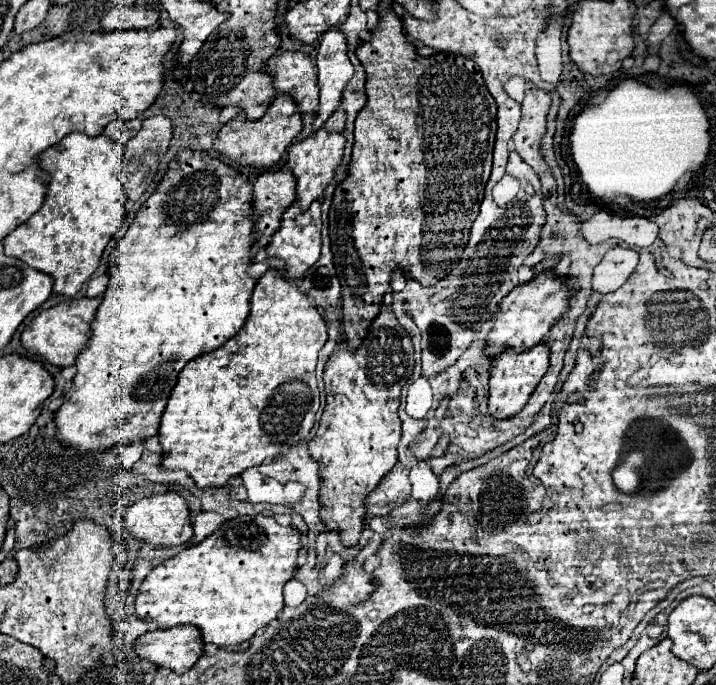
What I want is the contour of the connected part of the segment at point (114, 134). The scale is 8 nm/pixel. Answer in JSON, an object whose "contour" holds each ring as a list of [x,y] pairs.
{"contour":[[[142,116],[142,118],[134,118],[134,122],[116,120],[116,122],[110,122],[110,124],[104,128],[104,134],[126,146],[128,140],[130,140],[132,136],[136,136],[136,132],[142,128],[142,122],[144,122],[144,116]]]}

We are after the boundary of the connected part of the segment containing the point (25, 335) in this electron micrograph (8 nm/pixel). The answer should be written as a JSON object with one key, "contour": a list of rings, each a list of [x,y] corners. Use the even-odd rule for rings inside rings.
{"contour":[[[84,296],[84,298],[70,300],[70,302],[62,302],[48,310],[42,310],[22,332],[22,344],[54,366],[60,366],[60,368],[72,366],[76,362],[76,356],[88,344],[90,322],[100,306],[100,300],[102,298],[86,298]]]}

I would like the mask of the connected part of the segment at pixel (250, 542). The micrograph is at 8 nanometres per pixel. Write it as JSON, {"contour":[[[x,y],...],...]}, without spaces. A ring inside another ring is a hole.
{"contour":[[[236,516],[224,522],[206,540],[158,564],[140,586],[136,596],[136,616],[154,622],[158,628],[194,624],[200,628],[204,642],[212,642],[220,648],[246,642],[260,628],[266,628],[284,608],[282,588],[292,580],[294,570],[298,568],[296,560],[300,548],[302,542],[296,528],[280,526],[272,516]]]}

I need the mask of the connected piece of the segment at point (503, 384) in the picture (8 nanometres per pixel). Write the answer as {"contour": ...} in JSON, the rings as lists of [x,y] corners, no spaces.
{"contour":[[[540,342],[534,348],[530,348],[528,352],[516,354],[514,350],[508,348],[504,354],[494,358],[492,372],[490,372],[490,390],[488,390],[488,412],[496,420],[512,418],[524,408],[524,404],[528,402],[530,394],[536,390],[540,378],[548,370],[548,356],[550,356],[548,344]]]}

